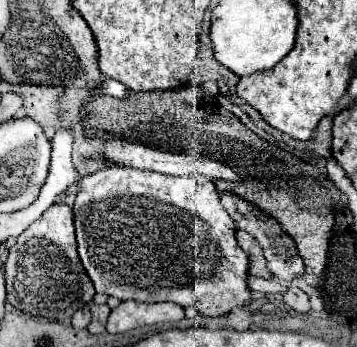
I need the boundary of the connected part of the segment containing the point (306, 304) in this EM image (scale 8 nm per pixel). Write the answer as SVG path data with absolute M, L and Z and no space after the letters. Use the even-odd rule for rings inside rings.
M298 287L288 289L286 295L284 295L284 301L286 301L286 305L290 305L296 313L302 313L302 315L310 313L310 299L308 299L308 295L306 295L304 291L300 291Z

